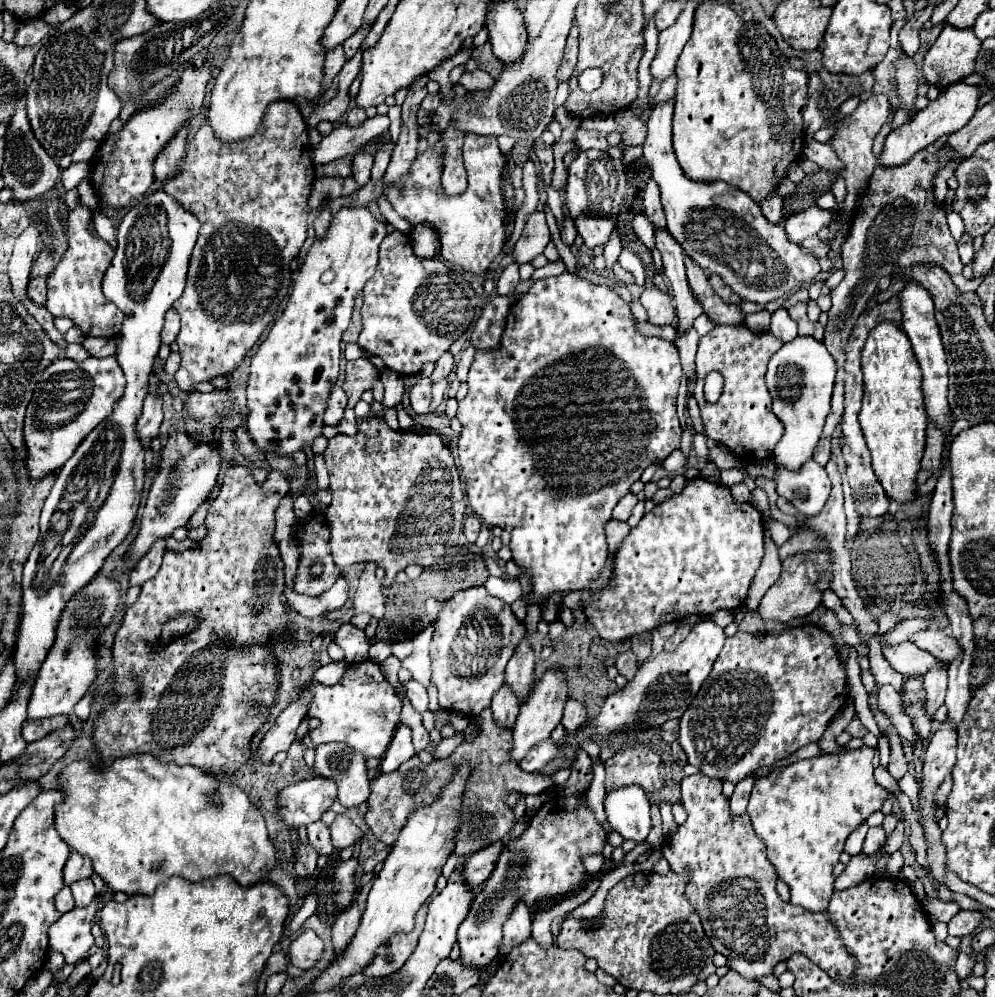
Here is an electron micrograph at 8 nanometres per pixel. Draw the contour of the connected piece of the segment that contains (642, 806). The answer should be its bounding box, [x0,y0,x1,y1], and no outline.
[605,786,651,842]

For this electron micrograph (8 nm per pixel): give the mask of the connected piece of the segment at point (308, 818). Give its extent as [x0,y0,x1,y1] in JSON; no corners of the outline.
[279,776,337,826]

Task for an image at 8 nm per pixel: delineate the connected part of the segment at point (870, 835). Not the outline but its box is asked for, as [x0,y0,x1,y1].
[863,826,885,854]

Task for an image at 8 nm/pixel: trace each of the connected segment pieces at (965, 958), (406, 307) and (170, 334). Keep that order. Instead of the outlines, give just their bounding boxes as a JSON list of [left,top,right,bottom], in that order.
[[955,952,975,978],[359,230,477,376],[161,310,179,344]]

